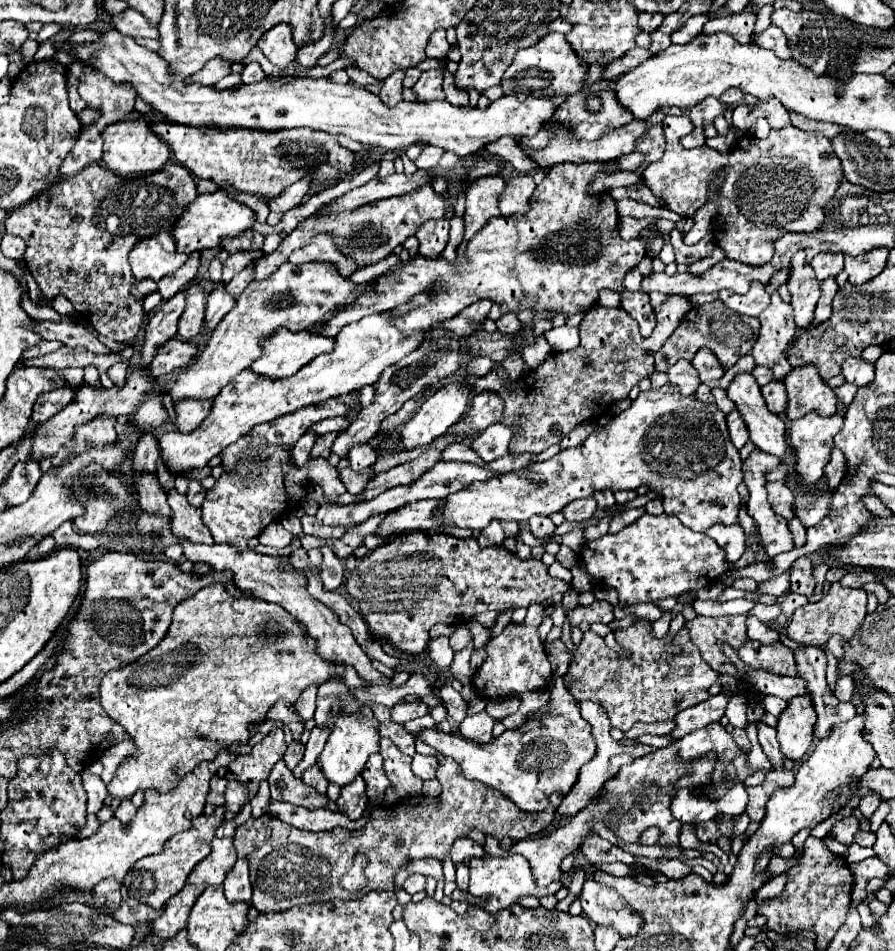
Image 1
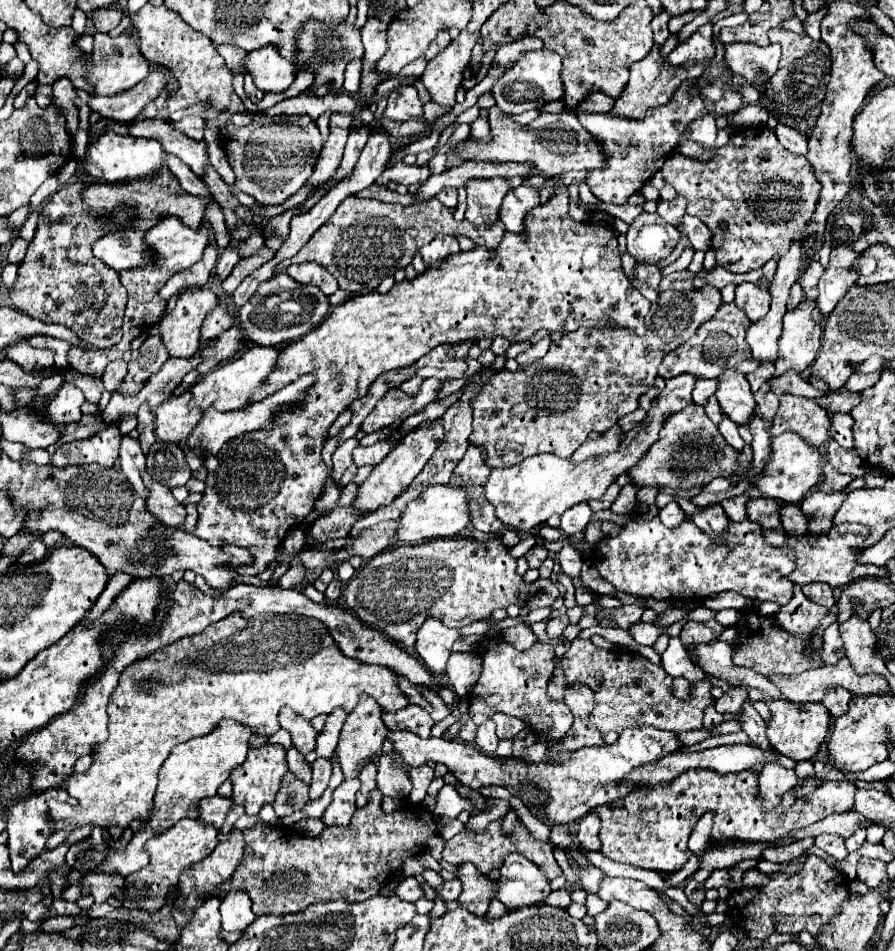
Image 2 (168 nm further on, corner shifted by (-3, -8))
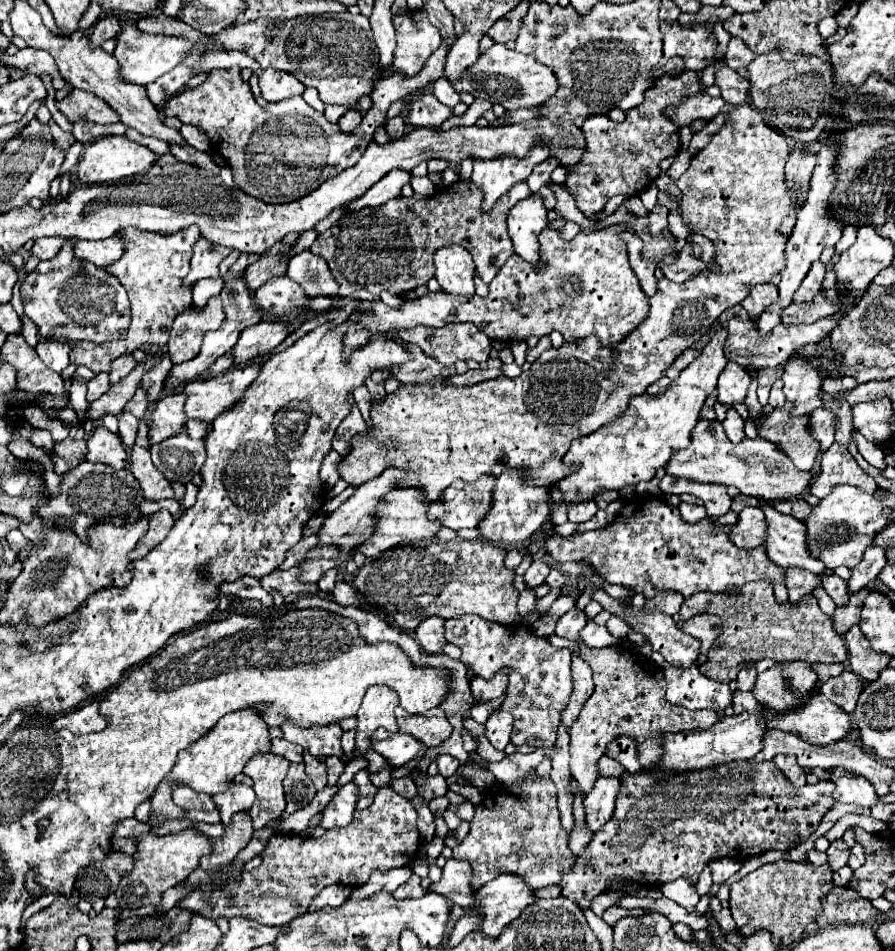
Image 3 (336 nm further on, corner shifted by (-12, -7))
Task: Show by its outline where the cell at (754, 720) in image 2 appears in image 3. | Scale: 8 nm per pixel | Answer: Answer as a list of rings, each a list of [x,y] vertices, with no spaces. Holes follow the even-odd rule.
[[[734,693],[734,711],[746,711],[746,713],[756,713],[756,709],[762,709],[762,705],[756,703],[752,693]]]

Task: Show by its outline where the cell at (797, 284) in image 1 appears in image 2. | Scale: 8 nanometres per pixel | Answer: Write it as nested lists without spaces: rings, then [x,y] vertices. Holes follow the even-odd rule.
[[[807,300],[797,310],[785,314],[783,334],[779,338],[779,358],[775,360],[775,378],[789,370],[801,374],[815,362],[823,330],[811,318],[813,308],[815,302]]]

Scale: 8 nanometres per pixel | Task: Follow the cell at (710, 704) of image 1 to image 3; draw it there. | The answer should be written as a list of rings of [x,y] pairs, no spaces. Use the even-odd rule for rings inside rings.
[[[744,667],[736,677],[736,691],[752,691],[756,685],[756,669]]]

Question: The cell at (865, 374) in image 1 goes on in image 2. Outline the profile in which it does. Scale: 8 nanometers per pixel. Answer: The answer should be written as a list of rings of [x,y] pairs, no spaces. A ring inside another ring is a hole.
[[[841,390],[841,392],[833,392],[833,394],[827,394],[823,398],[817,400],[817,404],[831,414],[837,414],[837,412],[851,412],[853,406],[857,406],[861,402],[859,394],[853,394],[853,392],[847,392],[847,390]]]

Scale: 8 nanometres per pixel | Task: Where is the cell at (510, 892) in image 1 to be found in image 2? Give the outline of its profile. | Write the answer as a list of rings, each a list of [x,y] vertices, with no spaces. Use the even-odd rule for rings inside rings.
[[[461,864],[455,876],[463,884],[459,904],[477,916],[485,916],[489,910],[489,902],[497,892],[497,882],[489,882],[483,874],[477,872],[473,864]]]

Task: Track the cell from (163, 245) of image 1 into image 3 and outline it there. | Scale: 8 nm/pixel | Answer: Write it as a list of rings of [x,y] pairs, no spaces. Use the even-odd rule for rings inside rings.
[[[108,237],[104,241],[78,241],[74,253],[76,257],[84,257],[98,267],[108,267],[124,255],[124,239]]]

